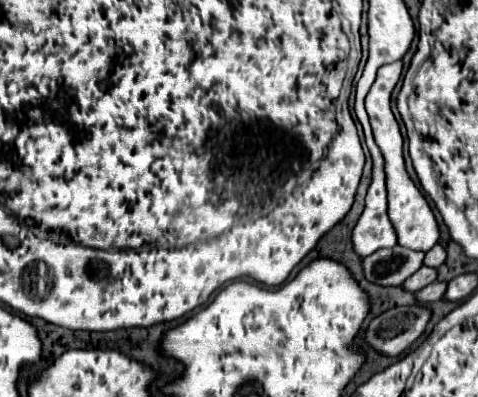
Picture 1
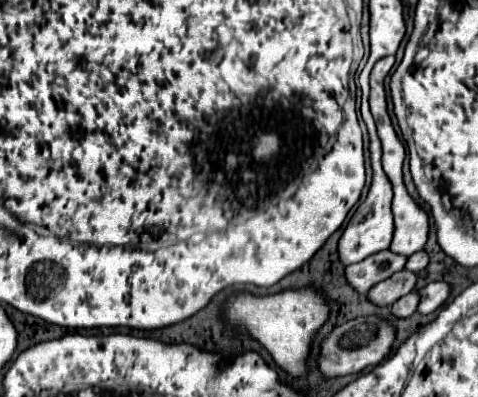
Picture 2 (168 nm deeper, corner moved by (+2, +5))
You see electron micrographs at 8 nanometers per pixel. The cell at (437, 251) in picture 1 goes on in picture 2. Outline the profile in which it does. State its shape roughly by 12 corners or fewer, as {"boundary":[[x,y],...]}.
{"boundary":[[418,251],[408,257],[404,267],[412,273],[428,265],[428,255]]}

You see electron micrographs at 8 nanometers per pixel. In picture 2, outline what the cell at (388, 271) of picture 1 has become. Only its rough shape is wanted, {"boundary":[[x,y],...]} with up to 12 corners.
{"boundary":[[380,251],[348,265],[346,281],[366,293],[402,271],[406,257]]}

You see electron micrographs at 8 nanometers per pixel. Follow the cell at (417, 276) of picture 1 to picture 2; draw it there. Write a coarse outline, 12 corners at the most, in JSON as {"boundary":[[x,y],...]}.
{"boundary":[[402,269],[366,293],[370,303],[388,307],[408,295],[416,273]]}

